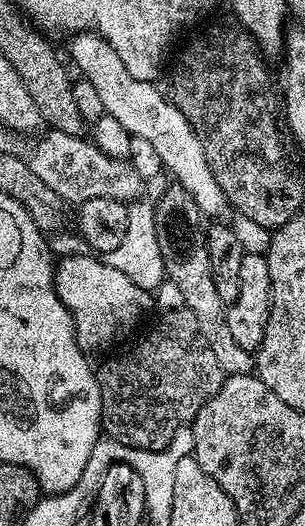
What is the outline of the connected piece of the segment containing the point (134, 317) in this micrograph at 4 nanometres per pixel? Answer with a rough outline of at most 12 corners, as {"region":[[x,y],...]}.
{"region":[[99,256],[55,262],[85,354],[150,309],[149,290]]}

